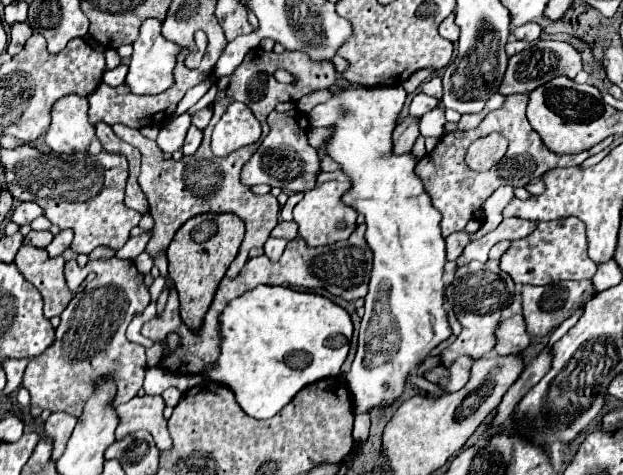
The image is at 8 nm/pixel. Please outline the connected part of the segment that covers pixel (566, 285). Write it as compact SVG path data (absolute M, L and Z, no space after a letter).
M559 280L545 286L523 286L521 290L521 306L523 306L523 318L527 332L531 336L545 336L555 326L559 326L563 320L567 320L587 298L587 294L593 292L593 286L589 280L573 282L573 280Z

